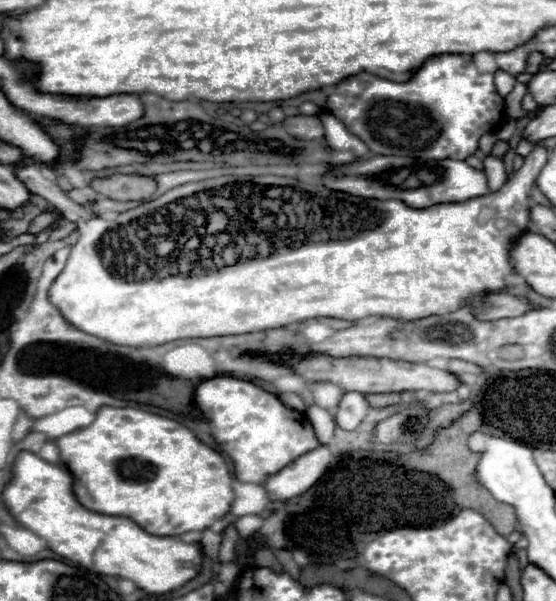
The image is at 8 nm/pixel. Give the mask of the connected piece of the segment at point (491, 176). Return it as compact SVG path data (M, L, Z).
M486 156L484 158L484 169L488 178L489 192L495 192L508 181L504 164L500 158Z

